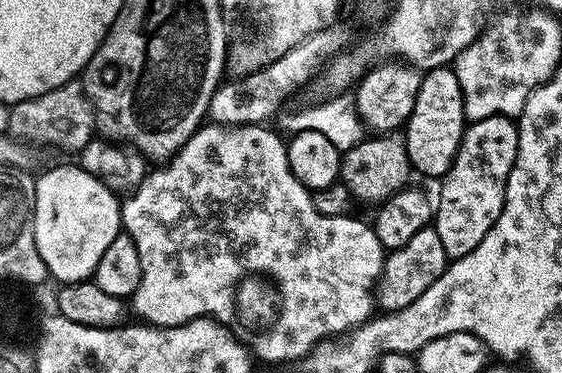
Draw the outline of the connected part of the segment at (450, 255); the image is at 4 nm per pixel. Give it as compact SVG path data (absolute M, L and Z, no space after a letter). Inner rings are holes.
M509 115L473 120L462 134L460 149L450 171L441 176L442 188L436 195L432 220L434 231L444 244L447 260L453 261L472 253L484 233L496 225L506 200L506 182L518 152L518 124Z

